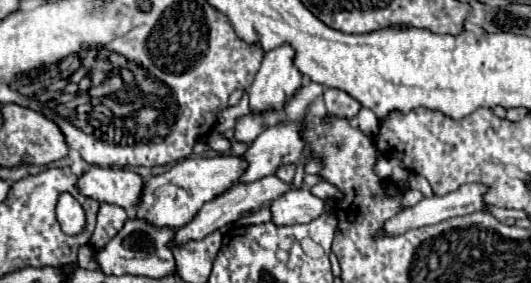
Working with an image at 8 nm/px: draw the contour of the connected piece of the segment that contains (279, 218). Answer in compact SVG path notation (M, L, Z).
M308 188L290 190L282 194L276 202L272 202L272 222L276 224L302 224L312 222L314 218L324 214L324 200L314 196Z

